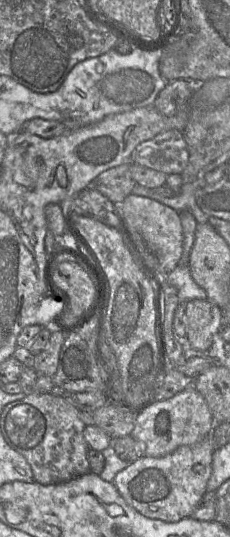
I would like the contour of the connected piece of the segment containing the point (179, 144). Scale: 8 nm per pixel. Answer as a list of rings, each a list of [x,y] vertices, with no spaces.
[[[168,130],[140,143],[133,151],[133,163],[163,172],[181,174],[190,158],[188,145],[179,130]]]

